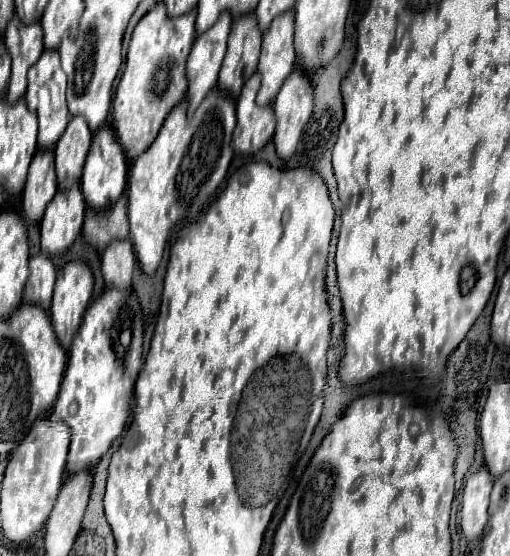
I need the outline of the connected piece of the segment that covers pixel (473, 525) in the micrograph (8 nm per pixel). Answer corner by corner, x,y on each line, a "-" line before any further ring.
482,466
476,474
472,474
464,486
462,496
462,518
460,526
468,540
480,538
488,520
488,498
492,490
494,478
486,466

